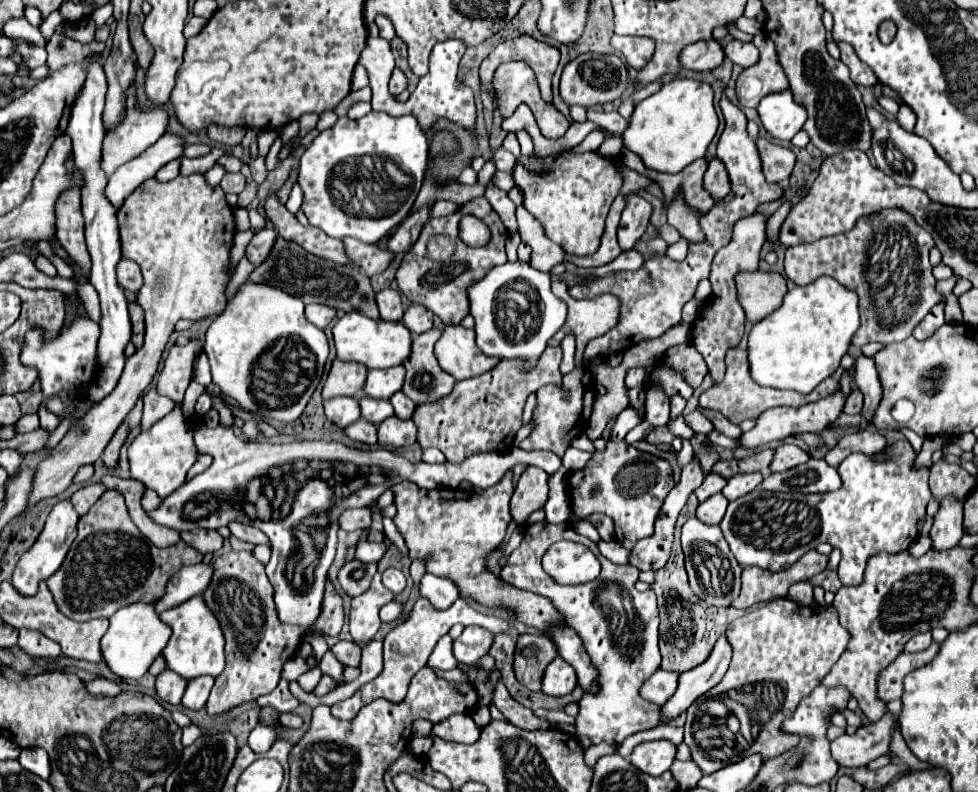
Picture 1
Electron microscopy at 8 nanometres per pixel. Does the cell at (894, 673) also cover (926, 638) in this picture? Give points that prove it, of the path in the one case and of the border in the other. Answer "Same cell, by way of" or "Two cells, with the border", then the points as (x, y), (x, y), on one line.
Two cells, with the border (903, 652), (919, 653), (920, 651), (924, 651), (924, 649), (928, 649), (928, 647), (930, 647), (930, 645), (933, 642)

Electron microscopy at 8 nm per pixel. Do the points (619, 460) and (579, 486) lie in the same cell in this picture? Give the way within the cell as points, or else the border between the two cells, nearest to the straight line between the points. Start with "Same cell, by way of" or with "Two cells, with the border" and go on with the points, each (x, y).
Same cell, by way of (601, 476)

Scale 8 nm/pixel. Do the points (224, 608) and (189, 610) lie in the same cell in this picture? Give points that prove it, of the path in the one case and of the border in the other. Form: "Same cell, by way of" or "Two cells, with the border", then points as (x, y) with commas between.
Two cells, with the border (203, 594), (204, 601), (218, 618), (226, 640), (225, 669), (215, 678)

